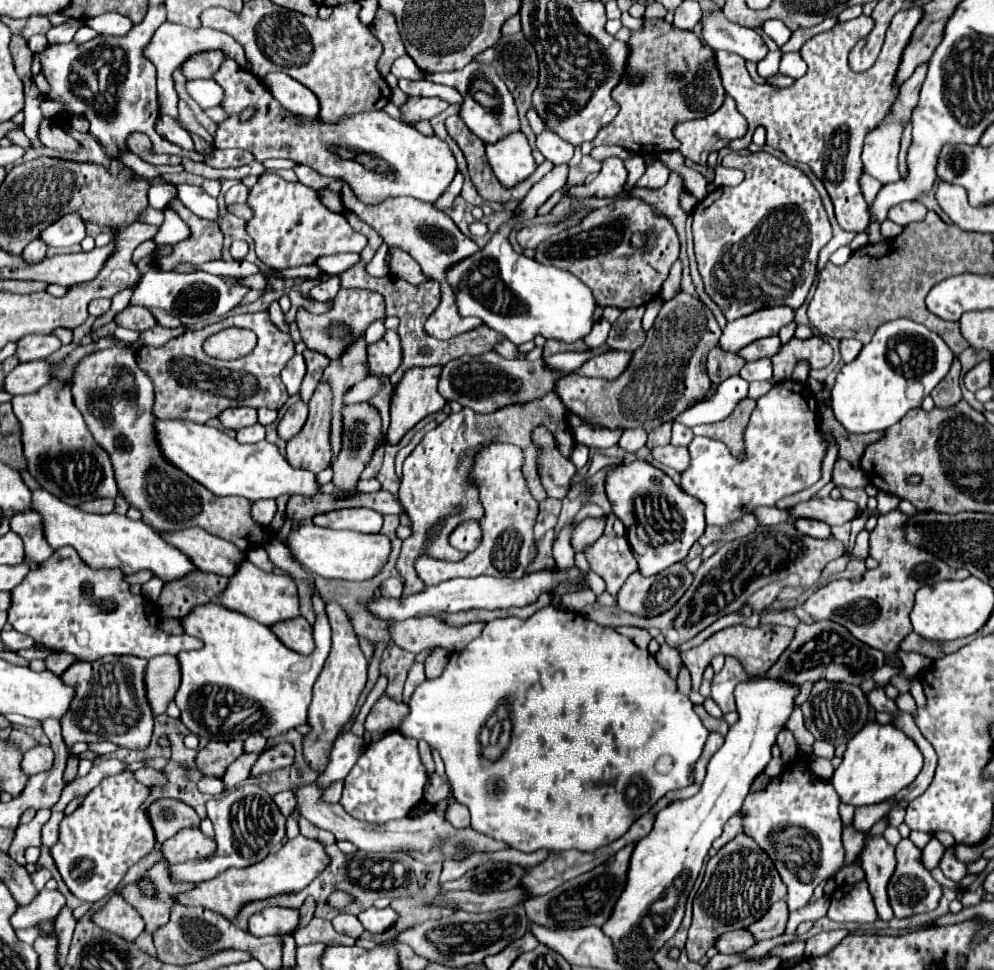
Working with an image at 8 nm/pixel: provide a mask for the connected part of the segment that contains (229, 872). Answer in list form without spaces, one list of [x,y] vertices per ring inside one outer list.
[[[298,835],[294,839],[288,839],[288,843],[278,853],[268,855],[264,861],[260,861],[256,865],[250,865],[246,869],[234,869],[232,867],[232,869],[226,869],[224,873],[220,873],[218,877],[214,877],[210,881],[196,883],[190,891],[180,893],[176,897],[176,903],[206,907],[206,909],[212,909],[212,911],[224,915],[226,919],[232,919],[232,917],[236,917],[240,907],[248,901],[256,901],[256,899],[274,897],[274,895],[280,895],[280,893],[304,889],[328,865],[330,865],[330,857],[328,857],[324,845],[316,839],[308,839],[304,835]]]

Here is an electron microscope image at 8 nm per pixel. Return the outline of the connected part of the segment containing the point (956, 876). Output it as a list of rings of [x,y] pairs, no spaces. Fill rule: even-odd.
[[[948,849],[948,877],[952,877],[952,881],[960,881],[966,875],[966,863],[960,863],[954,857],[954,849]]]

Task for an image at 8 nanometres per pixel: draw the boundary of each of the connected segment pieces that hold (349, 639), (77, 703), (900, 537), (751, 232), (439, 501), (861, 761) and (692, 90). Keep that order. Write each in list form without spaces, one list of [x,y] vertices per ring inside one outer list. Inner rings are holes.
[[[328,603],[326,605],[326,615],[332,625],[332,651],[326,659],[326,665],[320,673],[320,677],[314,683],[312,689],[312,703],[308,707],[308,725],[310,733],[304,735],[302,739],[302,749],[304,749],[304,761],[308,763],[310,769],[314,769],[318,775],[326,771],[326,765],[330,761],[330,751],[336,741],[336,737],[342,733],[344,725],[350,721],[356,701],[366,685],[366,671],[368,671],[368,661],[364,653],[358,647],[358,637],[348,621],[348,615],[338,603]]]
[[[104,657],[98,661],[78,661],[68,667],[60,679],[64,685],[74,687],[76,695],[70,703],[68,713],[60,719],[62,739],[66,743],[68,755],[70,747],[78,741],[98,743],[112,741],[118,747],[146,749],[152,737],[154,717],[144,693],[144,669],[146,661],[140,657]]]
[[[900,509],[878,517],[878,525],[870,533],[870,557],[878,561],[878,567],[866,571],[862,581],[832,581],[818,593],[816,611],[812,611],[812,597],[796,609],[800,621],[838,621],[862,643],[888,653],[898,651],[898,643],[912,631],[910,611],[914,605],[914,593],[928,585],[932,579],[966,579],[970,573],[966,569],[952,569],[944,565],[942,559],[926,549],[914,547],[906,541],[904,527],[912,515],[904,515]]]
[[[766,151],[750,155],[728,153],[722,159],[722,165],[738,167],[746,177],[736,187],[718,187],[692,211],[694,252],[708,297],[722,309],[728,321],[776,305],[798,309],[812,287],[818,251],[832,237],[832,227],[818,191],[798,167],[782,163]]]
[[[552,393],[540,401],[532,401],[528,405],[512,405],[508,409],[500,409],[492,415],[474,413],[470,409],[462,409],[460,413],[450,413],[436,429],[428,431],[422,437],[422,441],[418,443],[418,447],[406,457],[404,477],[402,477],[402,485],[400,485],[400,501],[404,505],[406,515],[410,517],[412,535],[402,541],[402,551],[400,551],[400,557],[396,561],[396,569],[398,569],[400,577],[406,581],[404,593],[414,593],[416,589],[424,587],[424,583],[418,581],[416,571],[412,571],[412,565],[420,553],[428,553],[436,559],[446,559],[446,561],[458,561],[458,559],[466,557],[466,553],[454,549],[448,539],[450,539],[452,529],[456,529],[462,521],[468,521],[468,519],[480,521],[484,517],[484,509],[478,503],[476,489],[468,483],[468,473],[470,473],[470,467],[474,461],[472,459],[474,453],[470,453],[470,451],[476,451],[476,449],[480,449],[492,441],[508,441],[508,443],[520,445],[526,453],[524,475],[526,475],[526,481],[528,481],[532,495],[536,497],[536,501],[544,501],[548,497],[546,489],[540,483],[540,473],[538,473],[540,449],[532,441],[532,431],[538,425],[546,427],[554,435],[556,449],[566,459],[570,459],[576,441],[572,435],[572,427],[566,419],[566,405],[562,403],[562,399],[556,393]],[[452,505],[460,505],[462,513],[452,515],[454,513]],[[444,515],[450,515],[446,519],[444,529],[440,531],[438,537],[428,541],[428,529]]]
[[[866,723],[866,727],[848,743],[844,761],[832,775],[832,785],[840,797],[840,803],[852,807],[876,805],[894,797],[900,789],[908,787],[922,771],[922,753],[912,739],[892,725]]]
[[[644,19],[640,31],[632,31],[628,39],[628,61],[620,83],[612,89],[612,99],[620,103],[620,113],[598,131],[592,143],[582,145],[584,155],[590,153],[598,145],[618,145],[636,155],[658,155],[664,151],[676,149],[676,137],[672,129],[680,121],[690,121],[696,117],[704,117],[714,113],[724,103],[724,87],[720,79],[720,71],[714,59],[714,51],[710,45],[702,43],[694,31],[676,29],[674,25],[666,23],[666,19]]]

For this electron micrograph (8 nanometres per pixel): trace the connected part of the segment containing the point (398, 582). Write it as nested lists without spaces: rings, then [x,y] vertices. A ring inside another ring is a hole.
[[[390,577],[380,585],[380,591],[384,593],[384,597],[400,597],[402,589],[404,589],[404,583],[400,577]]]

